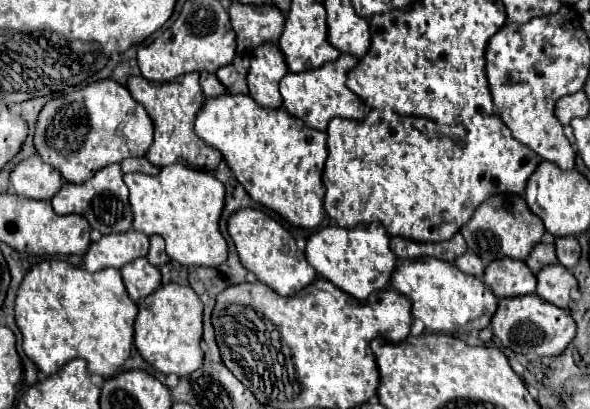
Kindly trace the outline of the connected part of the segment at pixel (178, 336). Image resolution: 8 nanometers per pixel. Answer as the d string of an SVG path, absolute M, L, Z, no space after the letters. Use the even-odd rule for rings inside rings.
M163 284L151 296L139 300L139 314L135 320L135 348L155 370L177 376L187 376L201 368L205 356L201 348L203 336L203 304L191 286Z

